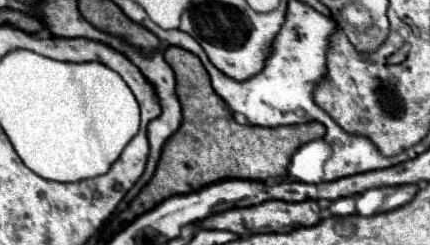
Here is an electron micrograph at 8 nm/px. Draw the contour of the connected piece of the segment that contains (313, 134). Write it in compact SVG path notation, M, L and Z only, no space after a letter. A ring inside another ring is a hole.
M170 46L164 52L164 58L176 74L176 94L182 104L184 118L178 132L166 140L156 172L144 186L146 190L156 192L156 202L166 200L168 196L196 192L220 180L266 182L270 178L284 178L288 174L288 164L294 150L306 142L324 138L326 134L326 126L320 122L276 128L240 126L232 118L226 102L222 102L222 98L218 98L218 94L212 90L210 76L198 56L178 46Z

